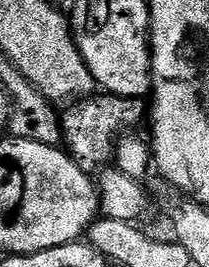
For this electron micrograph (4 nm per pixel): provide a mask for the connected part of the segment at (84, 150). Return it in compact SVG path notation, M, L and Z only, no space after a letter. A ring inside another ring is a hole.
M94 95L89 99L79 99L65 106L66 114L60 117L62 140L71 159L85 173L97 174L103 167L111 164L115 156L116 142L124 130L134 131L138 124L148 117L148 105L141 97L112 97Z

